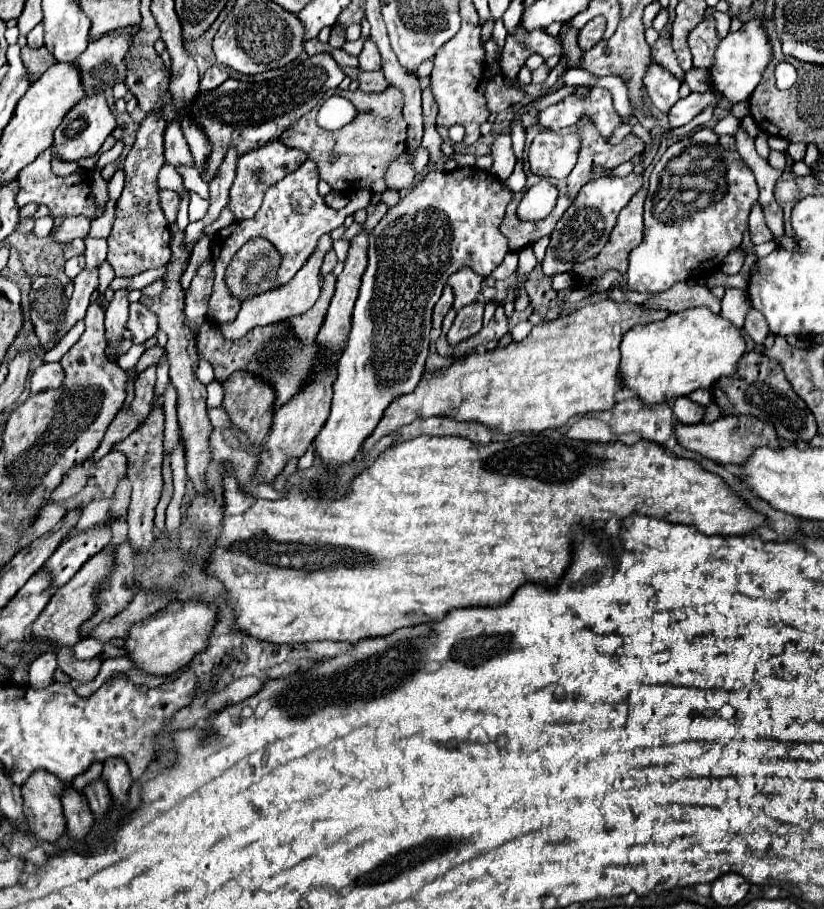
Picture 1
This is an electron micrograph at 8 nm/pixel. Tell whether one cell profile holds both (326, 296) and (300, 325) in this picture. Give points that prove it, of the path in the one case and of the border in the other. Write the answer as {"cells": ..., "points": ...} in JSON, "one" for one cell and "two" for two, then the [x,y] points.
{"cells":"one","points":[[317,316]]}

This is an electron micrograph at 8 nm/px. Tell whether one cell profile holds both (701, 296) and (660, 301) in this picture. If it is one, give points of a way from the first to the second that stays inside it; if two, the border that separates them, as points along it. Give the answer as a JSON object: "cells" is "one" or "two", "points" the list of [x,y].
{"cells":"one","points":[[681,296]]}

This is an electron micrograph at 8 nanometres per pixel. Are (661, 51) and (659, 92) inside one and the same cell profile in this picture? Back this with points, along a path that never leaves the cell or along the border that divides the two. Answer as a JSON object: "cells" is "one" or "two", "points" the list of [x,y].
{"cells":"two","points":[[653,61],[660,64],[660,66],[667,68],[672,74],[674,74],[674,76],[676,76],[676,78],[679,78],[681,81],[683,81]]}

